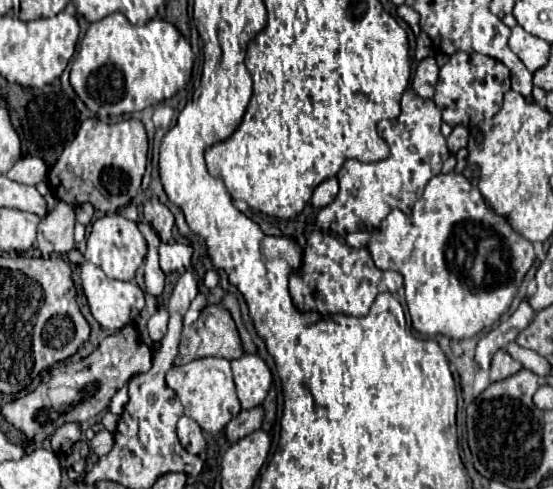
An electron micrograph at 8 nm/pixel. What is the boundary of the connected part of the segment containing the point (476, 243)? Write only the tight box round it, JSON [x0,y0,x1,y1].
[368,173,536,339]

